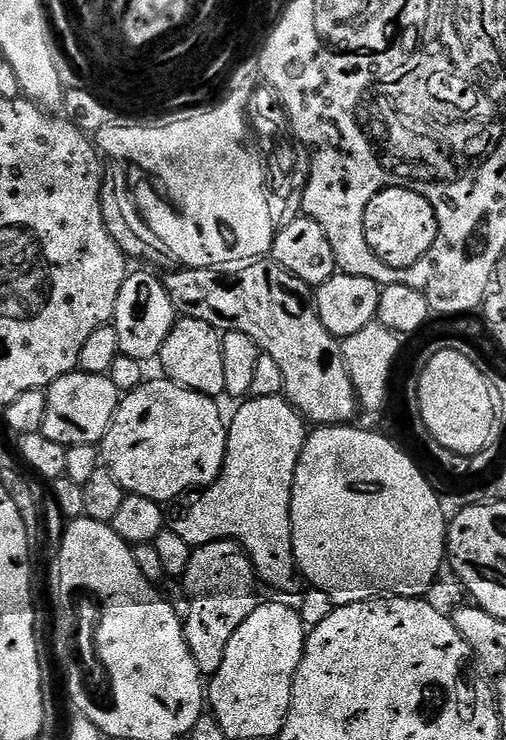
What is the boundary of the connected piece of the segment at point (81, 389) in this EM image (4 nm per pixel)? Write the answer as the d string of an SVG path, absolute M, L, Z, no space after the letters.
M79 370L58 378L49 384L47 389L46 418L43 433L50 442L58 442L65 446L73 444L99 445L108 433L112 419L119 406L122 394L114 386L108 375L99 376Z

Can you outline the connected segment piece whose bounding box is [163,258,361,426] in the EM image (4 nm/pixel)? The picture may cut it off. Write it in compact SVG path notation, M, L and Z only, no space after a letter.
M271 258L230 262L213 268L181 267L179 271L165 275L163 282L172 305L181 317L198 318L221 333L241 332L249 336L261 353L274 358L274 362L282 369L282 395L289 404L296 407L305 421L312 423L313 420L313 425L316 426L344 426L355 421L352 419L356 412L361 411L361 407L344 361L341 341L330 335L326 326L322 326L322 318L316 309L316 297L309 284L287 272Z

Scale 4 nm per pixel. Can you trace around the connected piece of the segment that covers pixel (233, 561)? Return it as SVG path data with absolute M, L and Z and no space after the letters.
M215 540L192 549L190 566L186 566L182 577L185 593L200 596L193 604L189 603L183 617L184 637L188 643L190 654L205 677L216 675L218 666L222 666L222 658L226 654L226 646L230 638L234 638L234 630L250 618L256 609L258 597L258 577L252 568L250 558L244 548L234 540Z

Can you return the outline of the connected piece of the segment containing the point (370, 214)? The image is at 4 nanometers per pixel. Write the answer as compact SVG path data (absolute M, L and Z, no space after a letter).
M378 190L378 194L368 204L364 218L360 220L360 228L362 242L368 246L372 256L392 270L406 268L406 264L414 262L432 242L436 226L432 212L422 198L402 190Z

